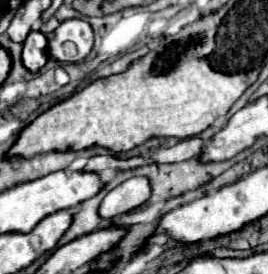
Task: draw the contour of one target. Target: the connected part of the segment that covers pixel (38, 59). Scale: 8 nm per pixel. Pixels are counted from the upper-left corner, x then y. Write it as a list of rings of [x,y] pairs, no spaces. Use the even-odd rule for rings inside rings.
[[[32,30],[24,40],[22,62],[30,72],[38,72],[48,62],[48,38],[40,30]]]

